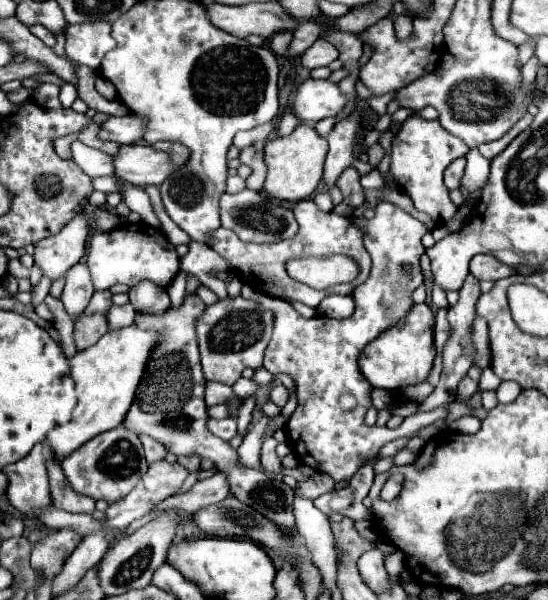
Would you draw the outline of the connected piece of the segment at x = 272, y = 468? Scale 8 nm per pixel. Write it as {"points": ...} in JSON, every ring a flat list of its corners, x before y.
{"points":[[274,436,266,438,264,444,262,444,262,456,260,456,260,462,262,462,262,468,270,474,282,474,282,466,280,466,280,458,276,456,274,448,276,448,276,440]]}

